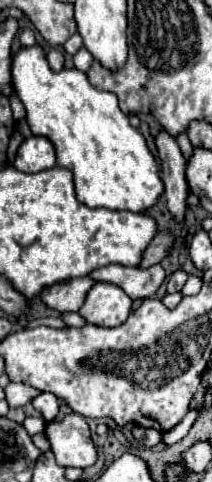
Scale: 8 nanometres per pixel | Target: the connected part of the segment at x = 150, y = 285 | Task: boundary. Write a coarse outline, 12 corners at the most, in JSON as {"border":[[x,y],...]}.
{"border":[[110,264],[94,270],[96,282],[118,284],[132,300],[146,300],[166,278],[150,268]]}

